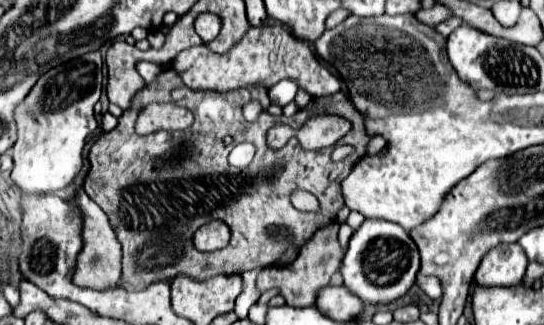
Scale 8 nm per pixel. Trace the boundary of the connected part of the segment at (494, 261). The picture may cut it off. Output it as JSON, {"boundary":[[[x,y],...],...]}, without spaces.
{"boundary":[[[500,244],[484,256],[474,280],[480,286],[518,286],[526,266],[526,254],[518,244]]]}

